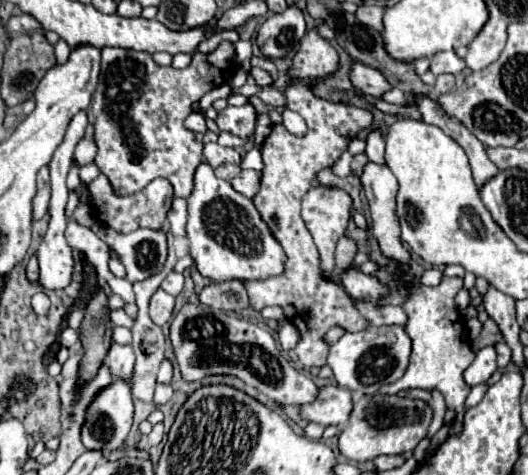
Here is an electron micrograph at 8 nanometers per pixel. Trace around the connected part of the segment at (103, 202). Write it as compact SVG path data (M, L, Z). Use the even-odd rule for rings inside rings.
M99 174L89 184L89 192L91 192L91 198L93 198L95 216L103 224L107 224L107 226L111 226L111 228L115 228L115 230L119 230L123 234L133 232L133 230L137 230L141 226L147 226L147 228L153 228L153 230L163 228L163 222L167 218L167 212L171 208L171 200L173 200L173 186L165 178L155 178L141 192L135 192L135 194L129 194L129 196L117 196L113 192L113 186L109 184L107 176L105 174Z

